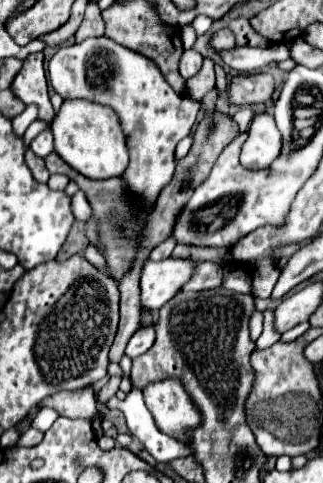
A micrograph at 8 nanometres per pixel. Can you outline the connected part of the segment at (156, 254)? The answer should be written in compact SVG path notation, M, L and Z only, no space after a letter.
M168 238L166 242L158 244L158 246L150 252L150 258L152 258L152 260L162 260L162 258L168 258L168 256L172 254L174 246L176 246L176 240L174 240L174 238Z

